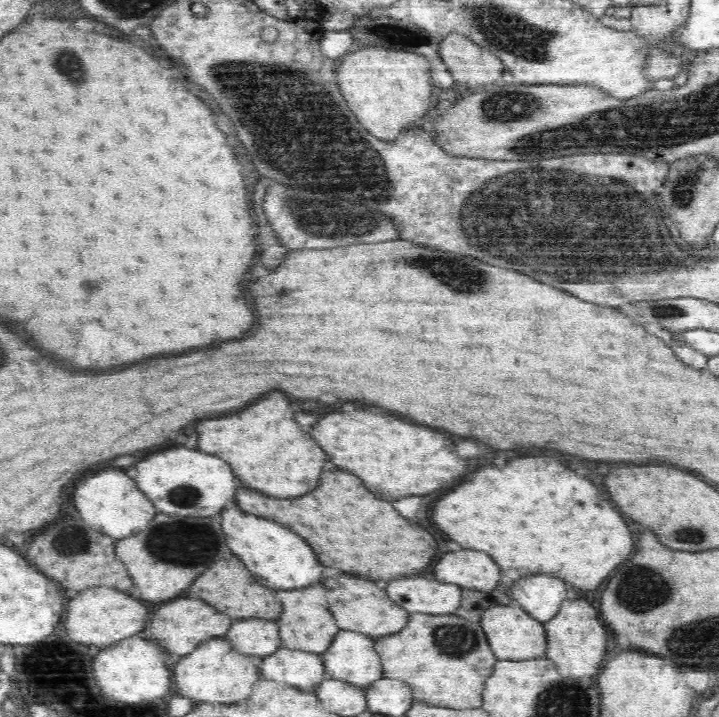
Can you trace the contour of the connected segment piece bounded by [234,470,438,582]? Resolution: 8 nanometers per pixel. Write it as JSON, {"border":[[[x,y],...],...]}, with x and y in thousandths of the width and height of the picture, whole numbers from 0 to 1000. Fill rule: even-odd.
{"border":[[[451,658],[445,678],[409,697],[373,695],[356,683],[331,683],[327,700],[339,714],[376,722],[417,745],[439,770],[442,781],[481,801],[515,809],[548,809],[587,798],[606,775],[606,753],[581,731],[556,720],[542,700],[523,695],[487,658]]]}

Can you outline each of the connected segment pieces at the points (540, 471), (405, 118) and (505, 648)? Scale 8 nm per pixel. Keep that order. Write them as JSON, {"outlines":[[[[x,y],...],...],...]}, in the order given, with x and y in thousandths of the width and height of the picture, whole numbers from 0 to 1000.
{"outlines":[[[[729,636],[709,642],[701,650],[665,656],[604,706],[601,722],[609,736],[643,764],[682,773],[700,796],[718,792],[725,805],[740,801],[782,803],[784,812],[812,823],[829,823],[865,784],[876,778],[882,764],[873,734],[862,714],[851,711],[843,689],[837,689],[821,669],[787,653],[784,644],[765,636]]],[[[509,64],[509,67],[494,67],[470,85],[466,98],[467,112],[473,120],[476,134],[484,142],[484,151],[495,159],[498,170],[523,192],[548,199],[549,194],[573,176],[573,170],[581,167],[595,156],[598,151],[599,92],[598,85],[584,75],[562,70],[540,70],[530,64]]],[[[695,842],[684,845],[669,856],[669,874],[691,921],[737,921],[759,912],[759,877],[755,868],[744,865],[722,844]]]]}

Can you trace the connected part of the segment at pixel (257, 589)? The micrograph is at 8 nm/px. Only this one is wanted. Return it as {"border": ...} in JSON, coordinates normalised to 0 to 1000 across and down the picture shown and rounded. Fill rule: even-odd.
{"border":[[[331,775],[306,781],[281,798],[281,803],[259,823],[259,831],[292,841],[292,845],[300,847],[323,865],[359,862],[384,868],[392,856],[387,824],[364,817],[356,810]]]}

